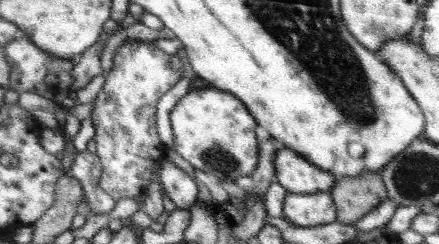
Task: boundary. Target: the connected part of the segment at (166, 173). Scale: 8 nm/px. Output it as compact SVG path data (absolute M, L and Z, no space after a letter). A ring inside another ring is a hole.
M164 160L160 168L162 188L169 200L179 209L189 209L197 199L197 184L175 164Z

